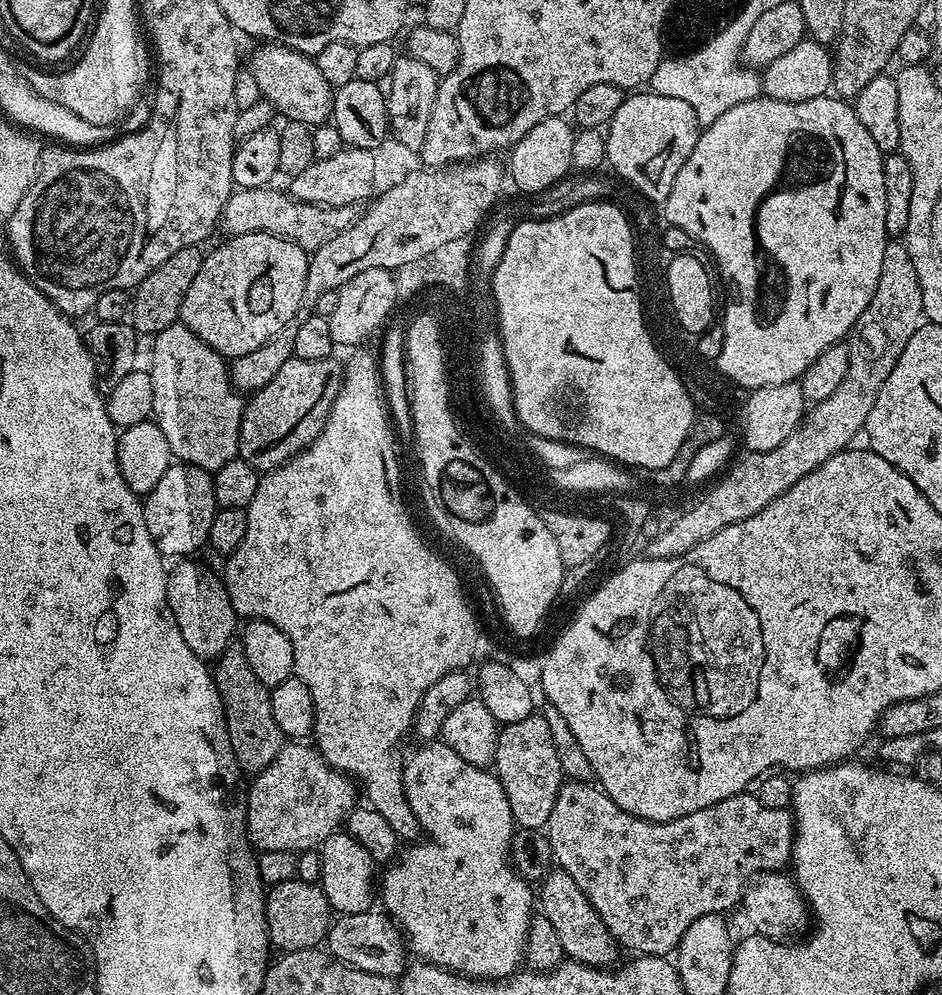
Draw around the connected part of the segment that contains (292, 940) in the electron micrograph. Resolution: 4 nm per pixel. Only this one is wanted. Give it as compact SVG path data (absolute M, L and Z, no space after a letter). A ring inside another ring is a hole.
M293 878L281 884L273 884L267 889L264 917L271 947L280 948L276 950L286 953L323 945L334 913L319 884L307 884Z

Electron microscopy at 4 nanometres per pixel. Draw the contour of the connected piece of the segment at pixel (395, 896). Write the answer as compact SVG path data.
M428 742L420 747L424 748L418 749L413 754L412 761L409 759L404 765L404 793L418 818L421 829L432 840L426 841L427 839L425 839L423 842L416 842L405 847L408 849L405 852L403 849L399 853L398 859L385 867L389 868L385 870L384 881L380 884L380 896L384 899L383 911L399 925L411 947L413 944L416 948L435 948L428 958L437 967L446 968L449 971L477 979L504 979L506 976L512 975L525 963L524 944L534 915L533 885L517 871L510 859L513 835L517 831L517 827L510 814L510 802L506 802L506 790L502 790L500 779L488 768L479 768L462 758L458 758L458 754L454 754L454 750L450 750L450 746L446 746L442 742Z

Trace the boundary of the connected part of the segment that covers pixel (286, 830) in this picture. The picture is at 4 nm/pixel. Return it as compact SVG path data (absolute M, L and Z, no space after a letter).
M285 742L274 760L261 772L255 773L253 780L256 781L252 789L246 792L246 823L248 842L257 853L286 850L299 854L315 849L347 821L349 812L358 804L358 788L353 777L331 768L308 742Z

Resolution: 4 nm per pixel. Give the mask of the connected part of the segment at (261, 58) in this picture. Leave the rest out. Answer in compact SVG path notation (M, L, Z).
M264 42L252 56L250 70L258 82L264 100L272 104L284 120L302 122L309 126L329 123L332 115L334 89L318 70L315 59L307 52L296 52L284 44Z

